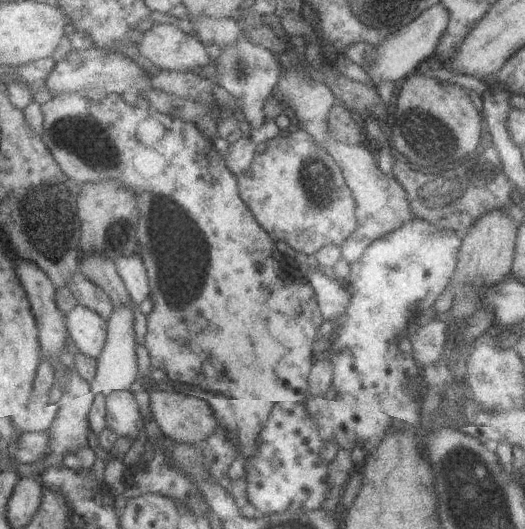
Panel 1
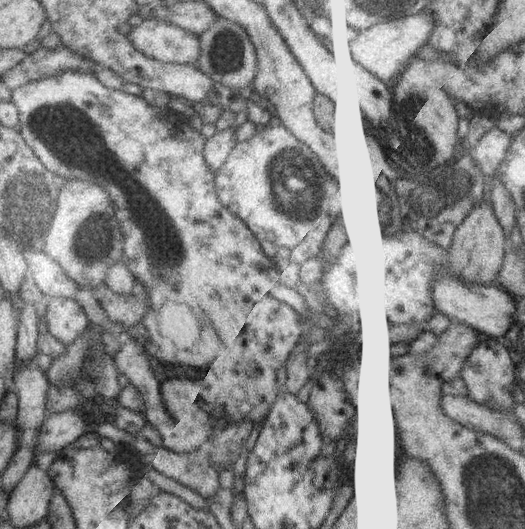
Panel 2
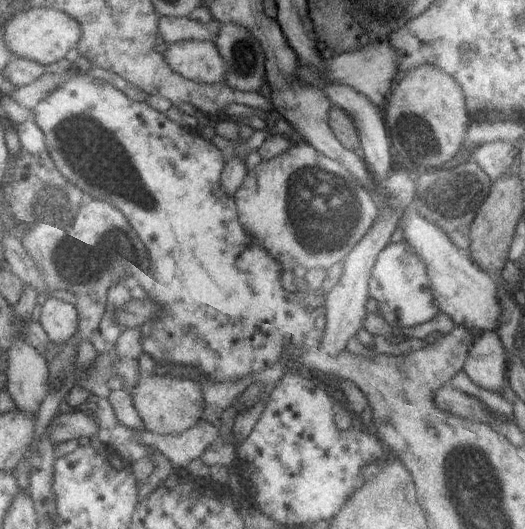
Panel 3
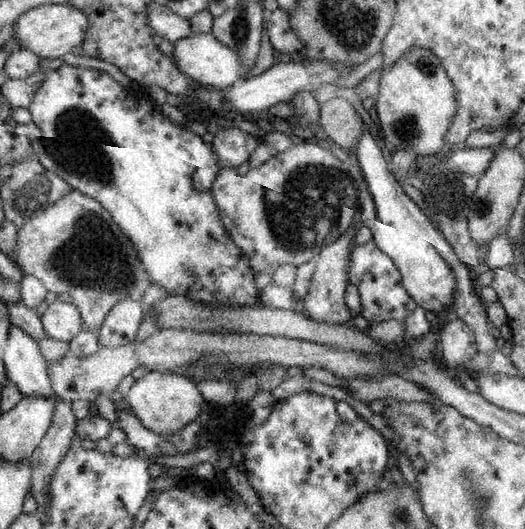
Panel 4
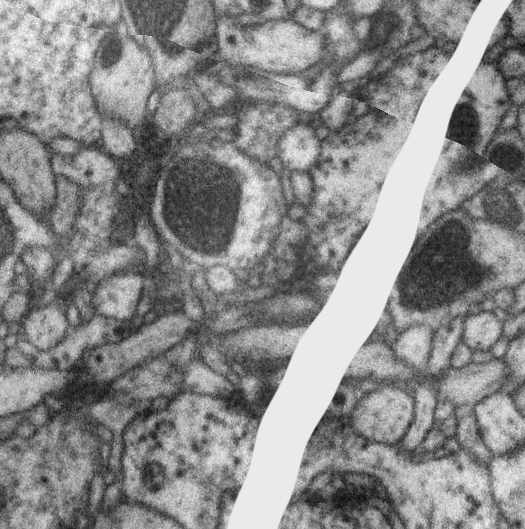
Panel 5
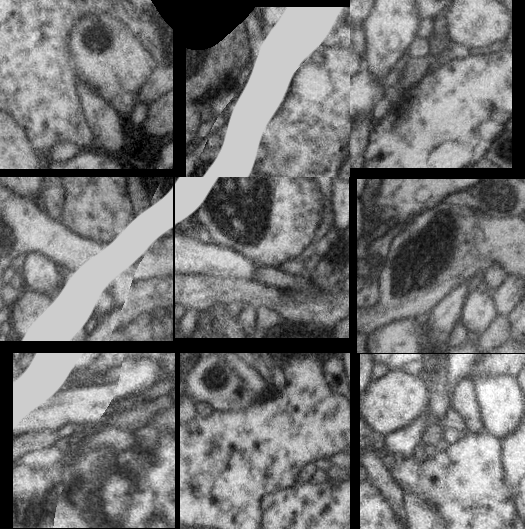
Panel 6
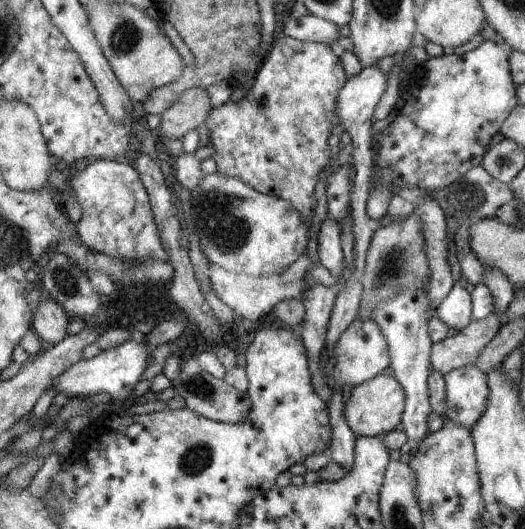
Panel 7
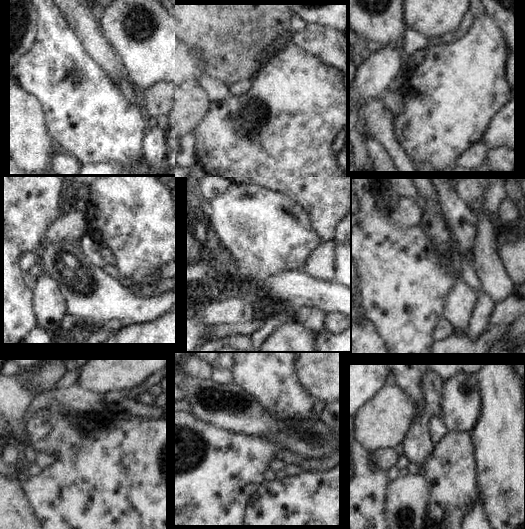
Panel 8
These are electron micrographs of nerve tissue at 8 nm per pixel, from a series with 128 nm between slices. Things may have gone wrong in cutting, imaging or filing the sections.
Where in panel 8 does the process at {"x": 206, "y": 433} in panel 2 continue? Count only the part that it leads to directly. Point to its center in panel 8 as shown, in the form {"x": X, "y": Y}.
{"x": 384, "y": 422}

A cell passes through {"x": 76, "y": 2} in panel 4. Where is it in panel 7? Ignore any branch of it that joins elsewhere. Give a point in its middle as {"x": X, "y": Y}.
{"x": 523, "y": 1}

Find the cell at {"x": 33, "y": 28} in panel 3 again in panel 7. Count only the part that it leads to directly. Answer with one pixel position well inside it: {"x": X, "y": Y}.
{"x": 451, "y": 17}

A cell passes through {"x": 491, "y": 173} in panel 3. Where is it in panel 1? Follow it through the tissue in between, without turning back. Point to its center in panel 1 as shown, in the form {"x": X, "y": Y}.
{"x": 521, "y": 125}

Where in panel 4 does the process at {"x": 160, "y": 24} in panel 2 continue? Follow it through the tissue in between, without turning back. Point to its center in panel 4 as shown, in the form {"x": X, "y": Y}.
{"x": 200, "y": 59}

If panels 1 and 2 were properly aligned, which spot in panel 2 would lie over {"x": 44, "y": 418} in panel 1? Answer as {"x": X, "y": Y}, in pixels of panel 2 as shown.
{"x": 51, "y": 408}

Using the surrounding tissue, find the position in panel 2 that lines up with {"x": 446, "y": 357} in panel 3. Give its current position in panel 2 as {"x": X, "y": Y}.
{"x": 443, "y": 359}

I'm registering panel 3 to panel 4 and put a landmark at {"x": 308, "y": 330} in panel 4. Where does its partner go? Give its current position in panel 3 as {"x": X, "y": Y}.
{"x": 331, "y": 340}

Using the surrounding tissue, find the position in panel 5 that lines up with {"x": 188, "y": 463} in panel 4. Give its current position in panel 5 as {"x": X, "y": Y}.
{"x": 354, "y": 477}

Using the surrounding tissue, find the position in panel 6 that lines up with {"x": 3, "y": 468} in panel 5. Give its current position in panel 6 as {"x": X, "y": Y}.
{"x": 17, "y": 484}

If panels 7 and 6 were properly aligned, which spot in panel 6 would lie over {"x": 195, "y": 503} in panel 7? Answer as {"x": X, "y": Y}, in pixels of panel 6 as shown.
{"x": 231, "y": 508}

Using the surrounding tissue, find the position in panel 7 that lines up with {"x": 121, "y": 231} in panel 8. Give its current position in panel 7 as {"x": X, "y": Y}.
{"x": 118, "y": 241}

